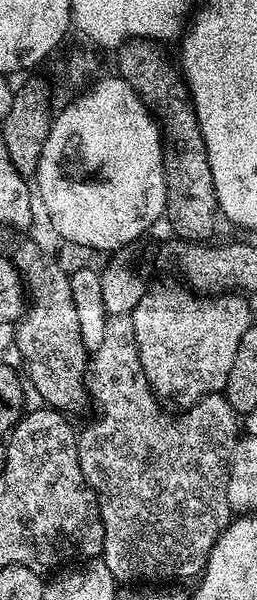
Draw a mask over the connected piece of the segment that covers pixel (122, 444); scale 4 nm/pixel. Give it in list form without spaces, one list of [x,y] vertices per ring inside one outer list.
[[[125,320],[110,321],[108,328],[105,329],[103,344],[99,344],[99,348],[92,351],[91,369],[87,375],[87,390],[91,398],[97,401],[97,415],[85,427],[80,427],[77,435],[77,451],[79,452],[79,464],[83,468],[83,476],[89,481],[92,490],[97,493],[97,503],[101,509],[101,519],[105,529],[101,554],[107,568],[111,568],[111,576],[118,584],[161,584],[166,580],[173,580],[169,578],[196,579],[205,569],[205,562],[209,558],[211,548],[231,521],[231,511],[227,504],[227,480],[229,479],[229,461],[233,450],[237,447],[239,437],[237,411],[231,408],[231,404],[221,392],[205,395],[201,401],[177,412],[181,414],[173,415],[161,410],[162,403],[149,387],[145,369],[141,363],[140,352],[137,350],[137,338],[133,334],[133,327]]]

